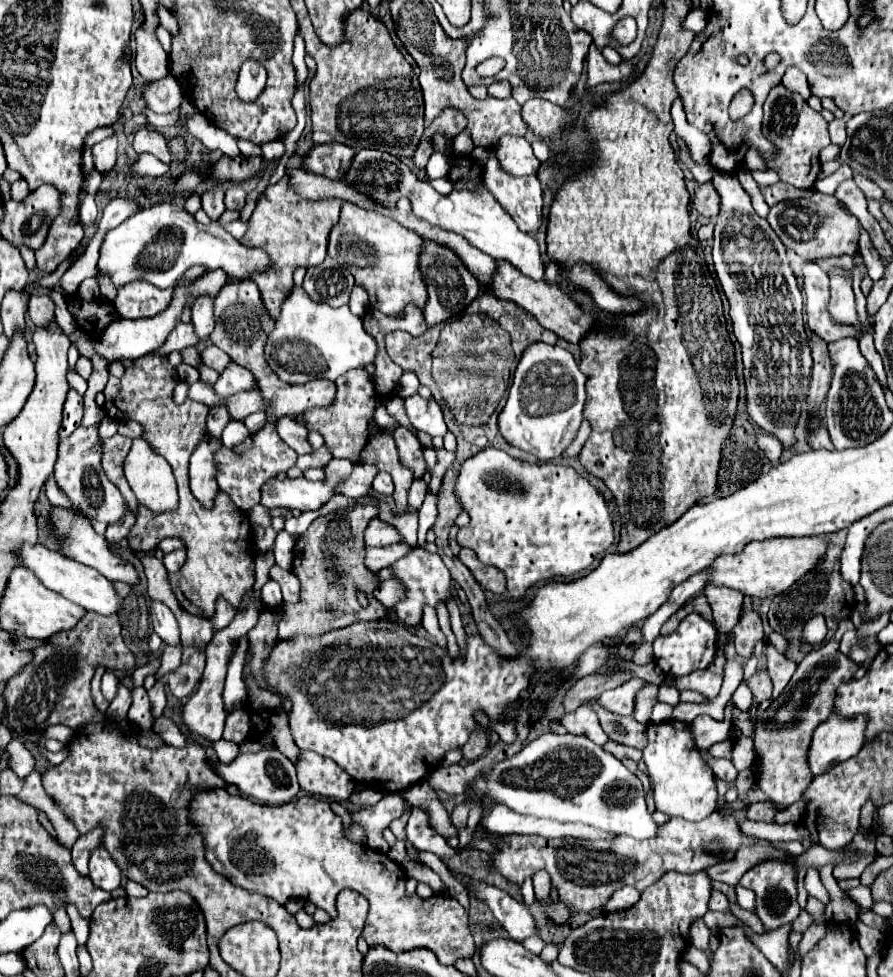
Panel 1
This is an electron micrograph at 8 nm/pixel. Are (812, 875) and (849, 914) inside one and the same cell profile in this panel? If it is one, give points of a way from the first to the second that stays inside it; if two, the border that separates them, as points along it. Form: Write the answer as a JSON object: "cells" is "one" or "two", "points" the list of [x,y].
{"cells":"two","points":[[818,869],[819,876],[821,877],[821,880],[823,881],[825,888],[827,888],[830,894],[830,902],[826,905]]}

